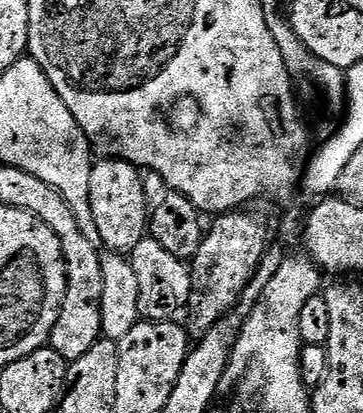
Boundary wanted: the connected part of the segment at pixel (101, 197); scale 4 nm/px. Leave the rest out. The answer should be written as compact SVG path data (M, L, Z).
M99 159L91 166L89 203L93 207L93 220L97 222L97 231L101 231L103 245L115 255L130 254L149 233L149 204L139 176L136 166L118 159Z

